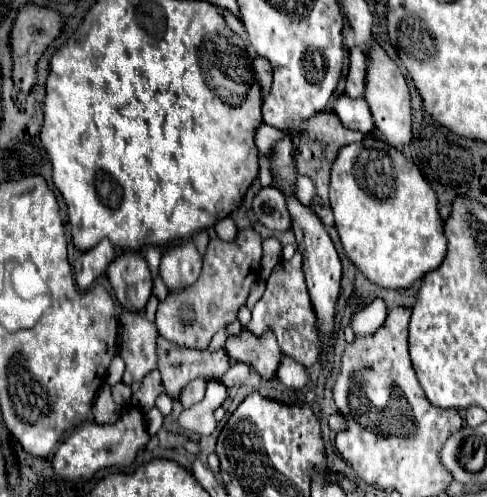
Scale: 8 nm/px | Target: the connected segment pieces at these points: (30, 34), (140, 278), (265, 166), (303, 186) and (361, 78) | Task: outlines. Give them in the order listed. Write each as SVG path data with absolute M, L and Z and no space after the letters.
M27 4L19 10L11 36L9 36L9 46L11 46L11 56L13 56L13 84L19 92L27 94L33 88L33 84L37 82L37 78L35 78L37 60L47 50L47 46L59 36L61 28L63 28L63 24L61 24L59 14L49 8L39 8L39 6Z
M123 252L107 268L117 300L127 310L143 310L151 296L151 270L141 252Z
M259 152L259 182L261 186L271 186L271 170L267 158Z
M299 180L299 184L297 184L297 194L307 206L313 206L313 202L317 200L317 196L311 196L313 194L311 188L313 188L311 180Z
M349 48L349 72L345 78L345 92L351 98L363 96L365 82L365 54L361 48Z

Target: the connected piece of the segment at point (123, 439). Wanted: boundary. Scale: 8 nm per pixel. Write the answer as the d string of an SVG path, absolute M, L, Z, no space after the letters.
M127 404L117 422L113 424L83 424L69 436L65 436L53 456L53 468L55 472L65 478L65 480L79 480L79 478L91 478L97 470L101 468L111 468L111 466L127 466L135 460L135 454L139 448L143 448L149 442L149 432L145 424L143 412Z

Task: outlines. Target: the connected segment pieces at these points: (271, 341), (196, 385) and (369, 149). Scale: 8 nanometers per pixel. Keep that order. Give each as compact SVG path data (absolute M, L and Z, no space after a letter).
M265 332L263 336L229 336L225 350L235 362L253 366L265 378L275 374L281 358L281 350L273 332Z
M201 378L199 380L191 380L187 384L187 388L183 388L183 392L179 394L181 406L187 410L187 408L199 404L203 400L203 396L205 396L205 386L207 386L207 382L201 380Z
M367 136L365 142L349 144L339 150L331 166L331 210L343 250L351 264L373 284L381 288L409 288L415 280L435 270L447 252L443 236L443 220L437 212L437 196L425 182L419 168L399 150L383 144L377 136Z

